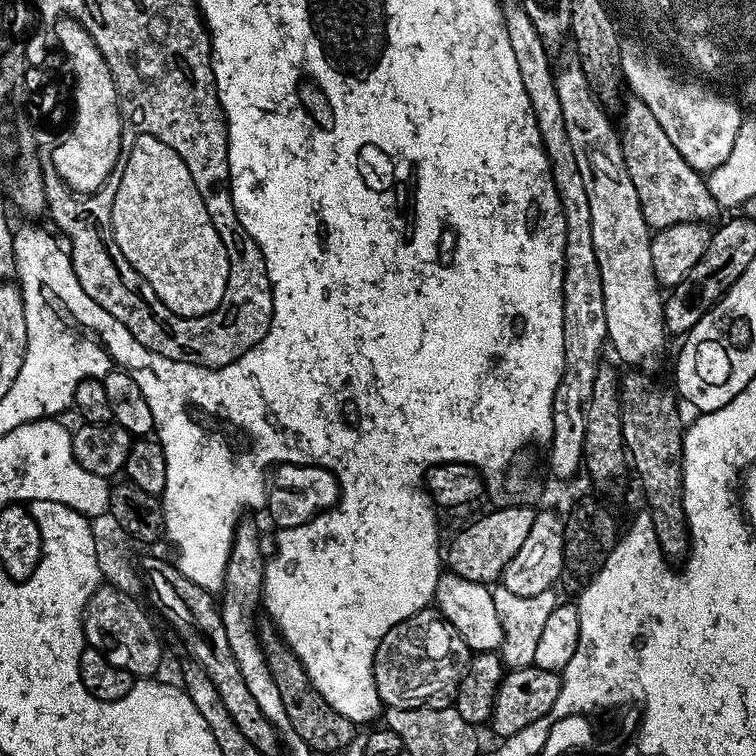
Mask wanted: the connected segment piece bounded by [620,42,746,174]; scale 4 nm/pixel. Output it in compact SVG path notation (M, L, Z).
M628 42L620 45L620 70L623 83L628 83L627 91L650 106L654 118L658 118L658 126L666 130L666 138L670 138L678 154L686 158L693 170L707 174L730 158L734 138L738 138L738 130L746 119L745 113L740 113L741 105L731 95L723 96L720 93L723 91L713 90L704 82L691 84L688 80L679 80L666 65L651 60L638 45Z

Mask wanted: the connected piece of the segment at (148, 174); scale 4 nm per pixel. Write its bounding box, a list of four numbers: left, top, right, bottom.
[112,136,230,316]

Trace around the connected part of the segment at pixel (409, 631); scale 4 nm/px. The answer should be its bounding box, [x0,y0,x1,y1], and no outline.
[372,607,469,708]

